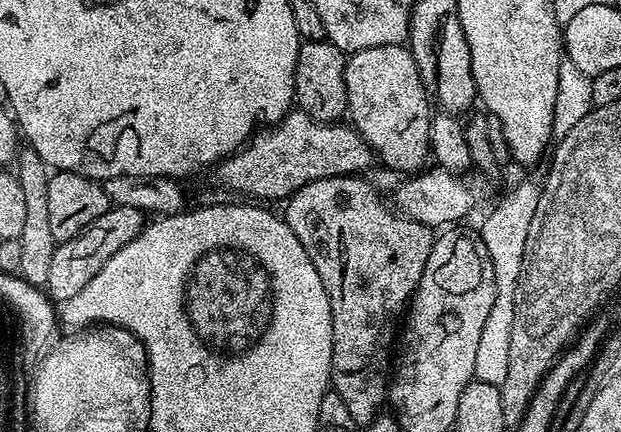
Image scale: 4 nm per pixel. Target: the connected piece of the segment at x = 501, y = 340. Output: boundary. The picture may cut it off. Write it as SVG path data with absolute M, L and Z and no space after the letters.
M520 183L478 226L480 240L486 245L486 253L490 253L490 261L494 261L494 285L496 296L490 309L490 317L486 321L486 329L482 329L482 338L478 340L478 357L476 358L475 378L482 383L500 387L506 381L506 372L510 366L510 329L514 326L514 293L518 289L518 277L522 269L522 253L526 249L526 233L530 229L530 221L534 221L534 209L538 209L538 197L541 184Z

